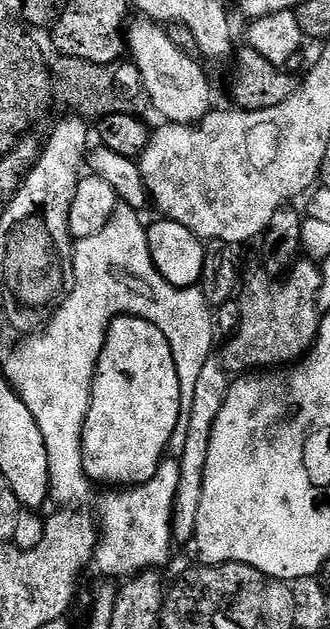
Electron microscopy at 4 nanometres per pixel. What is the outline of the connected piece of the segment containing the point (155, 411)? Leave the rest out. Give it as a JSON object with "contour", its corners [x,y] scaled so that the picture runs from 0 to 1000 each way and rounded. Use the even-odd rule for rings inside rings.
{"contour":[[[412,504],[409,509],[364,509],[345,515],[345,521],[333,534],[333,548],[324,548],[321,563],[309,569],[309,590],[300,593],[306,609],[297,615],[306,628],[279,633],[270,649],[261,650],[261,669],[248,684],[252,741],[261,762],[288,771],[409,773],[442,769],[482,755],[479,736],[506,723],[512,700],[524,685],[536,682],[536,661],[545,658],[545,607],[536,604],[512,547],[473,518]]]}

